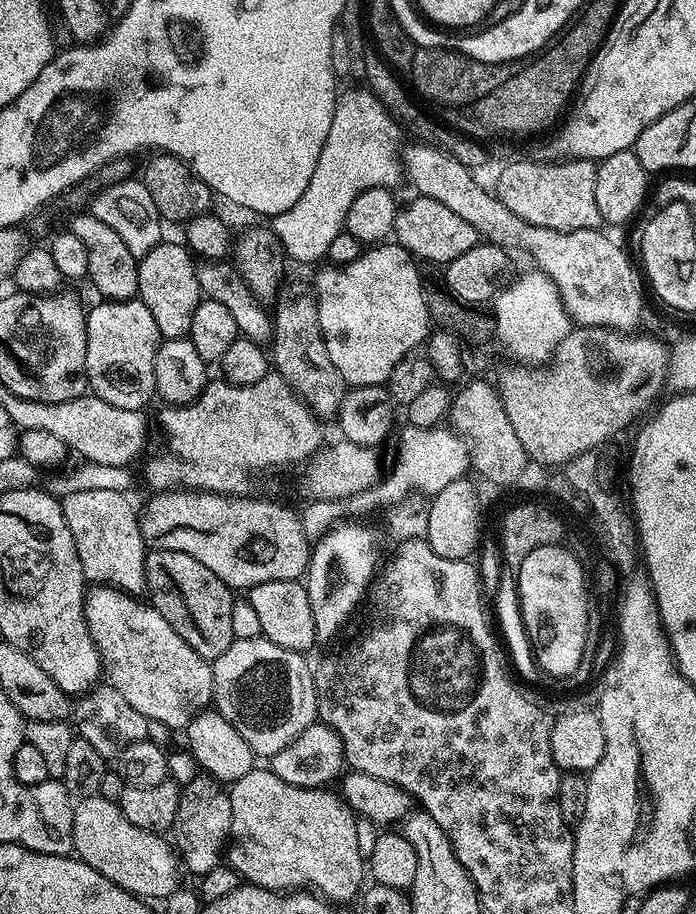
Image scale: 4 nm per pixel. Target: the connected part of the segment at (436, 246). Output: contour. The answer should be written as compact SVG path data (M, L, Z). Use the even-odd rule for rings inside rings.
M417 195L415 199L397 211L394 240L411 252L417 261L429 260L432 264L447 266L454 258L458 258L458 254L466 254L466 250L481 243L480 233L470 226L470 222L466 222L466 218L458 218L454 210L442 206L442 202L434 202L434 198L429 196Z

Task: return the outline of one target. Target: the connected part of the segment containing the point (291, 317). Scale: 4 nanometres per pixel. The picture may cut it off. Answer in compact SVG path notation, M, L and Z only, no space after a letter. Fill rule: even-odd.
M290 280L281 283L274 301L270 360L275 371L280 373L280 377L295 390L300 399L308 403L317 417L335 417L344 400L346 385L342 374L338 374L338 366L334 366L326 351L313 285L309 281L307 284L304 280Z

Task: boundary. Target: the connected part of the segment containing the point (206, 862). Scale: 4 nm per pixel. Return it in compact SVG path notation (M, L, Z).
M198 774L181 789L172 835L176 838L174 844L183 867L185 864L194 876L209 873L222 862L226 841L231 837L233 811L228 792L221 788L219 781L206 774Z

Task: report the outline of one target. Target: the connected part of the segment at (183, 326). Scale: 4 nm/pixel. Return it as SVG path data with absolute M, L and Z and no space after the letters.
M161 242L138 260L138 290L136 296L150 310L161 337L164 340L183 340L194 322L194 310L198 310L202 293L198 274L198 264L183 243Z

